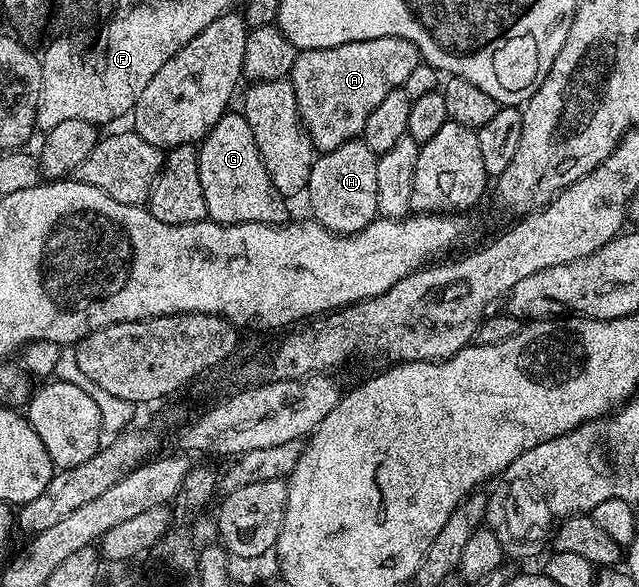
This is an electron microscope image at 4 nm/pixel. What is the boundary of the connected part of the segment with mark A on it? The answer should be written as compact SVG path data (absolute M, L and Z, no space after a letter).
M378 37L366 41L350 41L346 45L338 45L330 49L310 49L297 54L290 82L294 89L294 97L298 97L298 113L304 122L304 129L312 139L312 146L317 152L333 151L351 139L360 139L364 134L366 117L374 113L374 109L394 89L403 87L406 77L410 77L413 69L418 69L422 62L418 49L410 41L398 37Z

